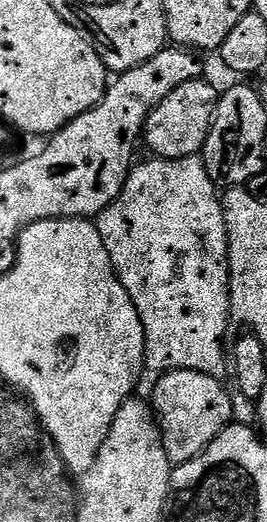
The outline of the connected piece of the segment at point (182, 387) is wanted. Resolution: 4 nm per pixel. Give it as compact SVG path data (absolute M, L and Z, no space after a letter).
M169 369L159 378L150 405L160 428L167 460L173 467L200 454L231 423L232 397L222 383L220 378L192 369Z

